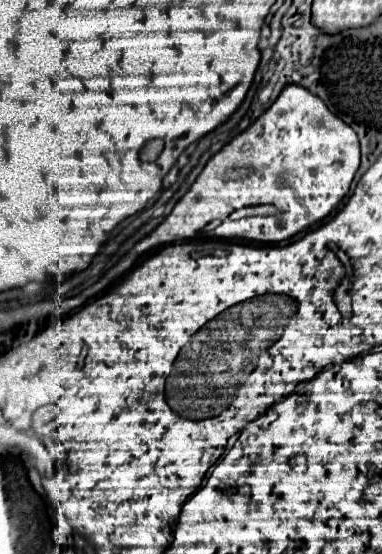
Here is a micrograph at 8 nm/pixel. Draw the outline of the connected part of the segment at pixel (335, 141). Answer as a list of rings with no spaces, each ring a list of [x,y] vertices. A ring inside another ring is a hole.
[[[287,84],[281,90],[281,94],[277,96],[277,100],[247,130],[243,130],[241,134],[237,134],[215,156],[211,156],[211,160],[205,164],[203,172],[191,184],[191,188],[187,190],[187,194],[173,206],[173,210],[171,210],[169,216],[151,234],[147,234],[143,240],[139,240],[93,286],[89,286],[87,290],[83,290],[79,296],[69,298],[67,302],[63,302],[61,306],[65,310],[59,310],[59,312],[61,314],[67,314],[69,310],[85,304],[91,296],[95,296],[95,294],[111,288],[129,268],[133,268],[139,262],[139,258],[143,254],[147,254],[155,246],[165,246],[165,244],[171,244],[171,242],[177,242],[177,240],[191,240],[201,230],[208,232],[215,229],[215,236],[217,238],[243,238],[243,240],[257,240],[257,242],[281,242],[281,240],[287,240],[287,238],[295,236],[297,232],[305,230],[307,226],[323,220],[345,198],[345,194],[351,188],[351,180],[353,180],[353,176],[355,176],[355,172],[359,168],[359,156],[361,156],[359,138],[353,132],[353,128],[347,126],[339,116],[335,116],[319,96],[315,96],[313,92],[307,92],[305,86],[301,86],[301,84]],[[235,166],[247,166],[247,168],[253,168],[255,172],[249,174],[249,176],[245,176],[245,178],[241,178],[241,180],[229,180],[225,176],[225,170],[235,168]],[[272,204],[277,204],[279,208],[283,208],[283,214],[279,214],[279,216],[264,216],[279,212],[277,207]]]

